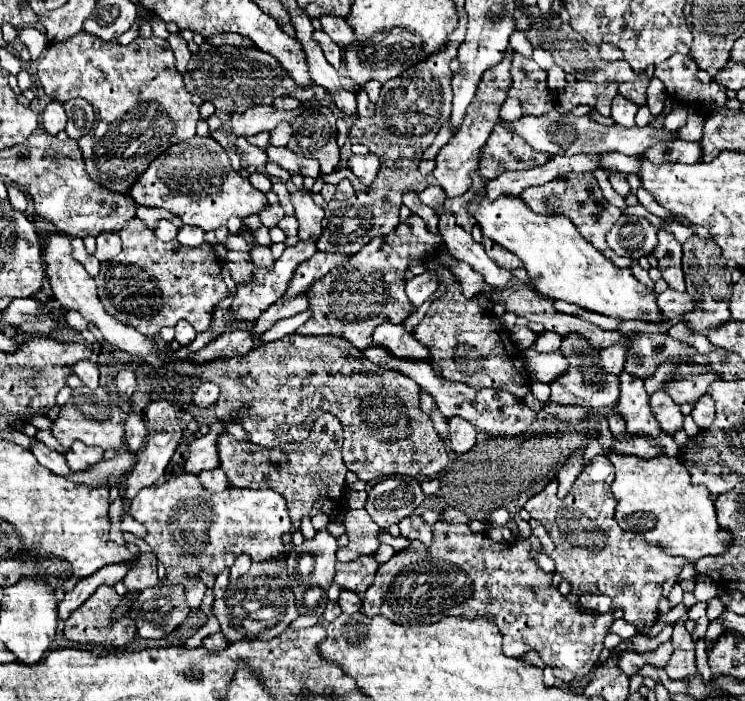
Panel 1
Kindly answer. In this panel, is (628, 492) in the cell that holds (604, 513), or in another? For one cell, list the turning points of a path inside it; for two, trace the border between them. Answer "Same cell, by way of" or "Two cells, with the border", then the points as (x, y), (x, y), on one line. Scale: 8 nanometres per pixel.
Two cells, with the border (615, 468), (615, 479), (610, 488), (610, 495), (613, 495), (617, 501), (616, 521), (624, 531), (627, 531)

